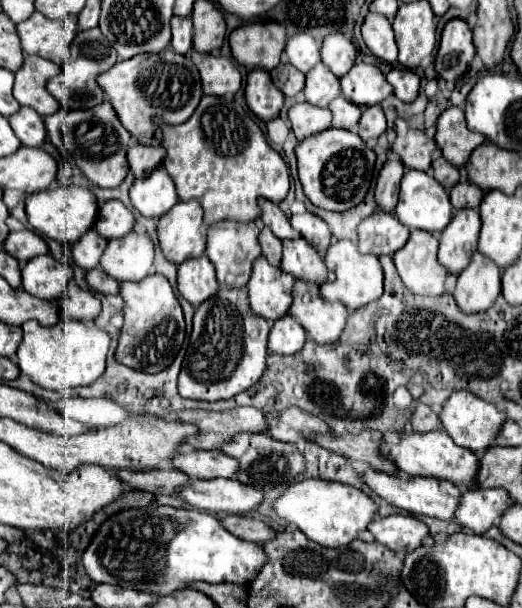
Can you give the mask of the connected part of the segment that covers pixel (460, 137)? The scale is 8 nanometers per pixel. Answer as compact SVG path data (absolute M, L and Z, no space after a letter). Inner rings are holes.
M456 106L444 110L436 122L436 136L434 136L438 148L442 150L442 156L452 162L452 166L462 168L472 150L486 142L482 134L470 132L464 122L464 112Z

